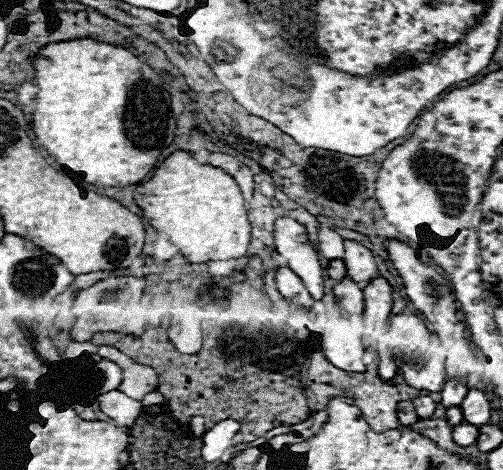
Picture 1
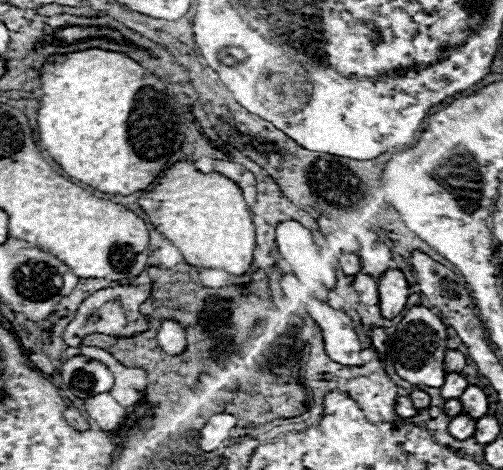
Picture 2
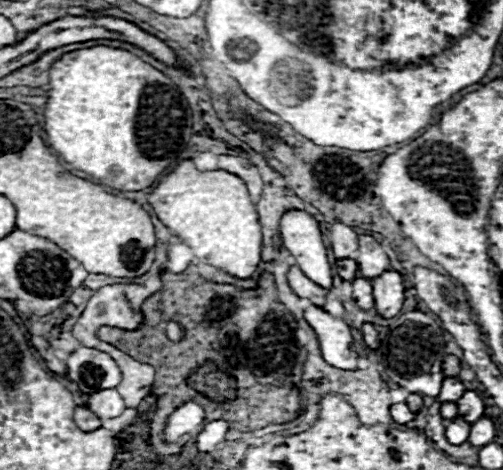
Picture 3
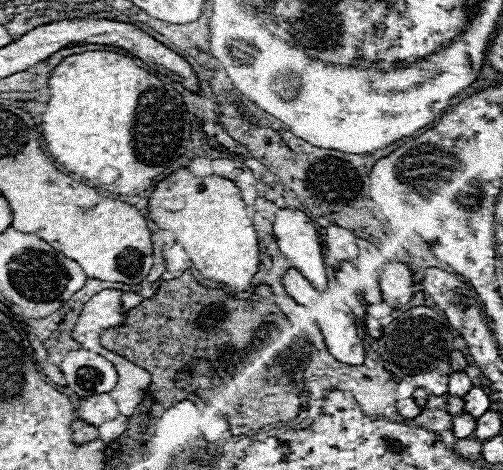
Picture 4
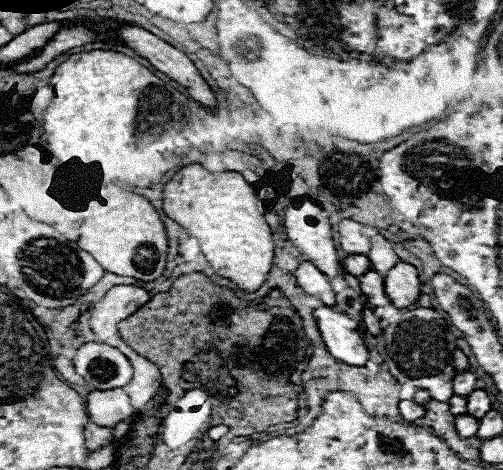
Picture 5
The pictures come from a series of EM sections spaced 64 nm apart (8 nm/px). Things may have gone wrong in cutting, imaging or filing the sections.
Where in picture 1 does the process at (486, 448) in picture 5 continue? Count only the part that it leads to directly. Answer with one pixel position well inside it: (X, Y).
(501, 463)

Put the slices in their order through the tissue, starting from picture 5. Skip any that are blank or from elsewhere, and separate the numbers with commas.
5, 4, 3, 2, 1

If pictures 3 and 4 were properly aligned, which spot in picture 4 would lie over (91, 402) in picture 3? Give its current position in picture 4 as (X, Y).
(86, 406)

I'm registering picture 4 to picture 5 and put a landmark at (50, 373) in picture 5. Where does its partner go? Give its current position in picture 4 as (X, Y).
(38, 379)

